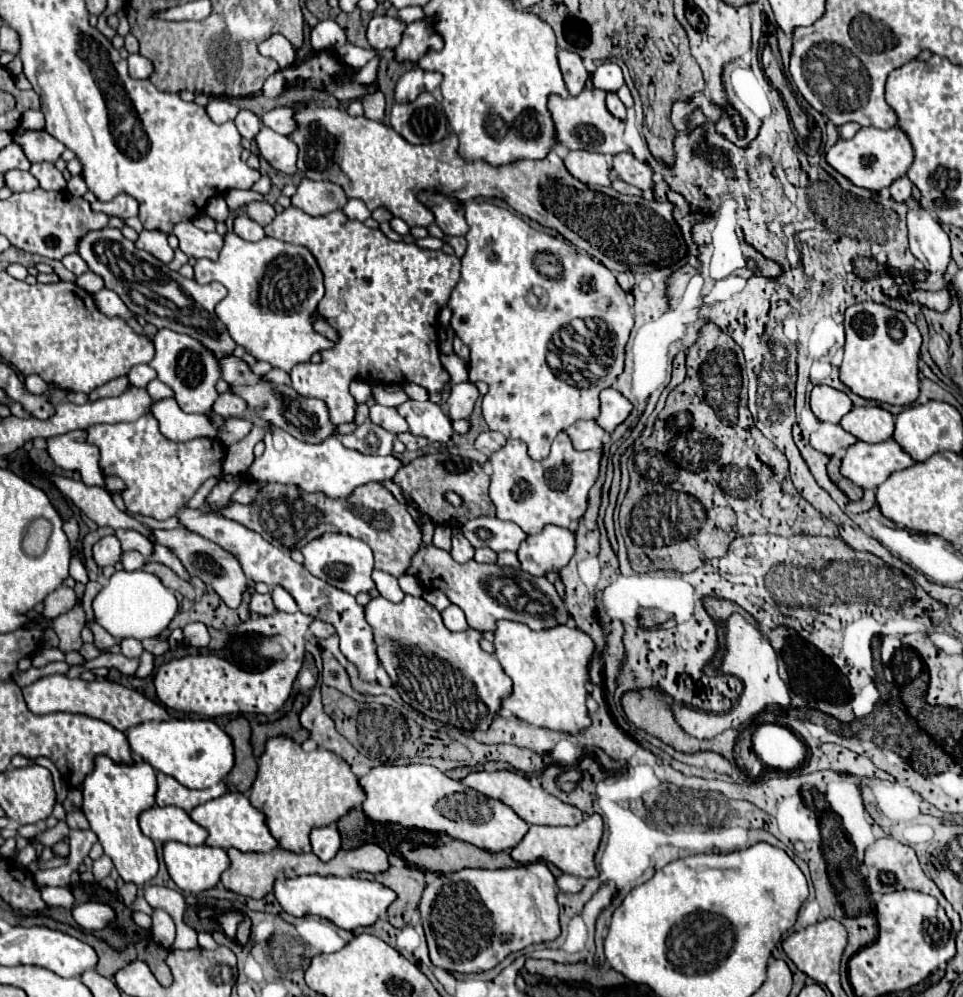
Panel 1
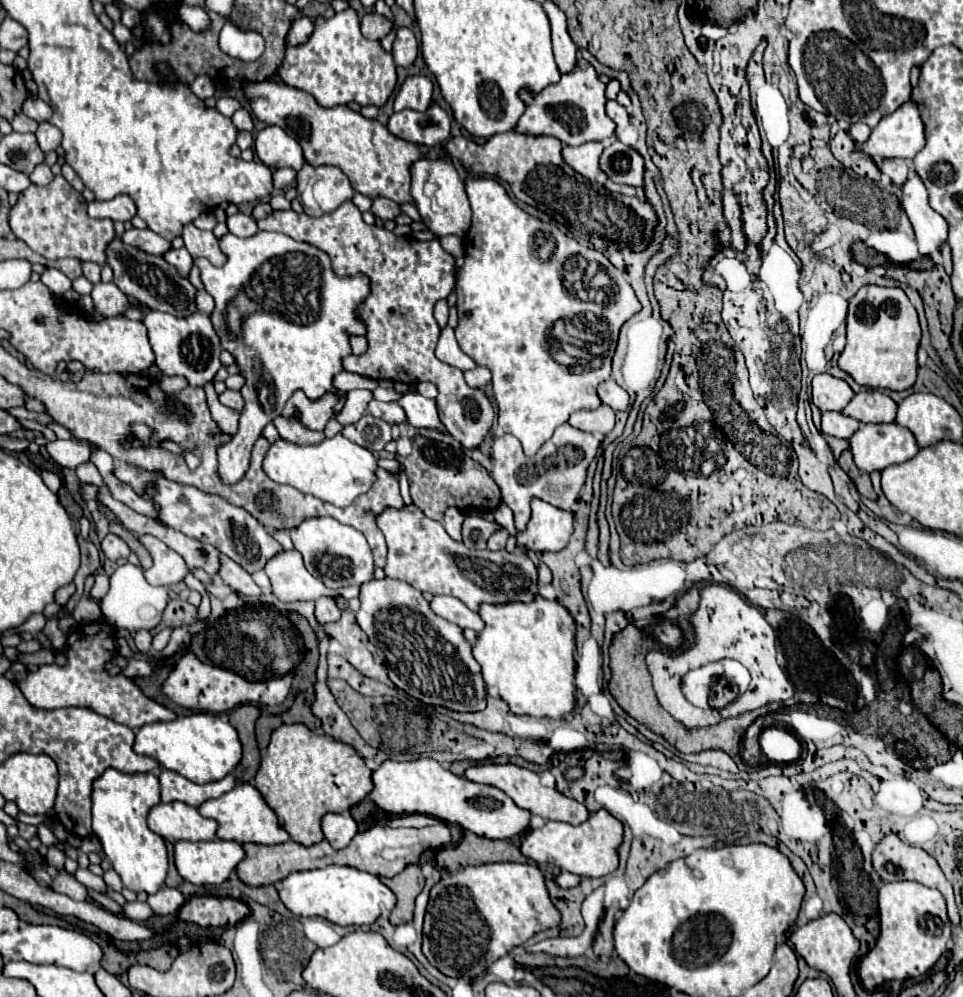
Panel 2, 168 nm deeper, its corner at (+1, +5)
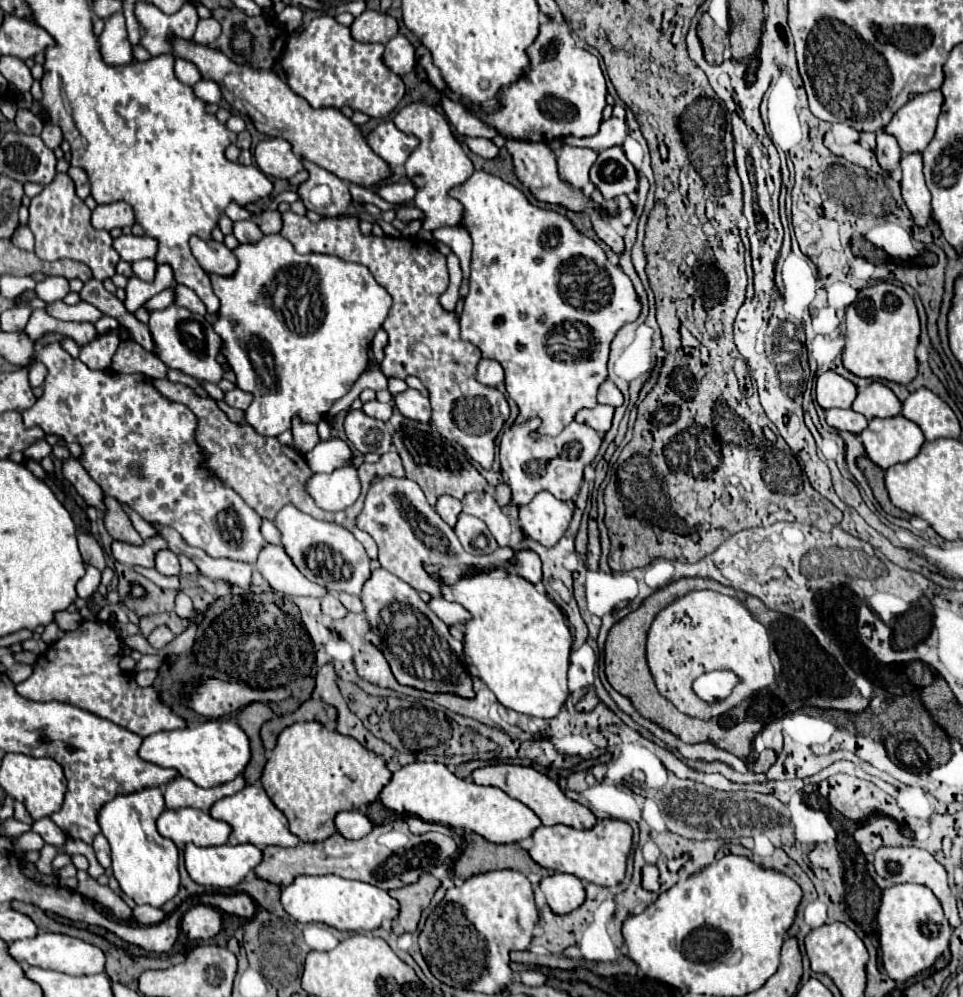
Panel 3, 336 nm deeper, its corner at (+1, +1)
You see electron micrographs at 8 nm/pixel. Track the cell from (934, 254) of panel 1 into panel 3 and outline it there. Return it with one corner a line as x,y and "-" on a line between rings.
920,152
904,154
900,160
900,166
902,166
902,182
900,182
902,196
916,224
924,226
932,218
932,208
930,208
930,190
926,188
924,174
922,174
922,168
924,168
922,154

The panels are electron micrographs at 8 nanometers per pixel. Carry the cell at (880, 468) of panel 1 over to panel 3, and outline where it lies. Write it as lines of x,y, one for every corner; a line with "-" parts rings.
902,414
892,418
872,418
860,438
868,458
882,470
912,460
926,440
920,426

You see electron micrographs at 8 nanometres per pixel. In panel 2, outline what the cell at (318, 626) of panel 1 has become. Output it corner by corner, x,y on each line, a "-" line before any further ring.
324,596
324,598
318,598
316,600
316,620
320,624
328,624
328,622
338,622
340,620
340,610
336,608
334,600

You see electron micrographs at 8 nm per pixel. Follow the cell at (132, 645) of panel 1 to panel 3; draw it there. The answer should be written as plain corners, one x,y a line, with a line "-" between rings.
158,626
150,636
148,636
148,642
154,646
154,648
162,648
162,646
166,646
168,642
172,642
174,640
174,634
172,634
172,630
168,628
168,626

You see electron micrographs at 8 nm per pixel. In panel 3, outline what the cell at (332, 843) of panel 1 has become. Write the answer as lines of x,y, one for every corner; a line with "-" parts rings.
352,810
352,812
340,812
336,816
336,828
344,838
358,840
358,838
364,838
374,826
364,812

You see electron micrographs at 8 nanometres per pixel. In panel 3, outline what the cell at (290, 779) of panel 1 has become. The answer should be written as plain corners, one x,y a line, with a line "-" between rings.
302,722
284,728
278,736
276,748
270,751
262,774
262,786
270,800
282,810
290,822
292,834
302,842
322,842
336,832
334,816
342,810
364,810
368,804
380,798
382,788
390,782
392,772
386,768
384,758
364,748
352,736
344,736
336,730
324,728
320,722

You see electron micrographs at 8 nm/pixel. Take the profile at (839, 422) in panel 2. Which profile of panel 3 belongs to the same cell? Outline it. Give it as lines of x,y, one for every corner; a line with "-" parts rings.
832,408
832,410
826,410
826,422
832,426
832,428
836,428
836,430
848,430
848,432
852,432
852,434
858,434
858,432
862,432
866,426
868,426
868,420
862,416
862,414
858,414
858,412
854,412
852,408

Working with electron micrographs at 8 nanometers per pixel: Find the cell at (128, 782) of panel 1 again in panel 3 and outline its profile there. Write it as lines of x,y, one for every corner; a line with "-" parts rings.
144,788
140,792
134,792
130,796
116,796
112,802
104,804
98,816
102,834
112,846
112,870
120,884
120,888
140,906
148,904
154,908
164,906
168,900
172,900
180,890
180,872
178,872
178,848
172,840
164,838
156,830
156,820
164,812
164,796
160,788

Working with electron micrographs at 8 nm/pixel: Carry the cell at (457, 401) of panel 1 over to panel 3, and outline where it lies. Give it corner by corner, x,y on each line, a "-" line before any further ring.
480,360
476,378
478,378
480,384
498,386
500,382
504,382
504,368
496,360

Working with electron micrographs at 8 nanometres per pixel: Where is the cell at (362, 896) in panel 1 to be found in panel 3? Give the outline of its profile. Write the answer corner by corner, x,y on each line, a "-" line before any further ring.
300,876
282,888
282,906
298,922
322,922
338,930
368,932
380,928
384,920
398,916
398,902
372,884
346,880
340,876

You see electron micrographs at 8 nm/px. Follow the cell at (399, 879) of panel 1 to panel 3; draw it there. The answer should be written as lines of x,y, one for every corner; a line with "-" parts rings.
422,874
420,882
390,892
390,896
400,902
400,916
392,922
394,934
416,932
420,914
430,904
438,886
440,886
438,878
434,878
432,874

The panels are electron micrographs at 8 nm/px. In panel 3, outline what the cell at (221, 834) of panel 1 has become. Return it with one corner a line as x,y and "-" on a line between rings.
250,784
250,786
242,788
240,792
236,792
234,796
218,800
212,806
210,814
212,814
212,818
224,820
232,826
232,834
228,840
232,846
254,844
254,846
266,848
272,844
276,844
276,846
298,846
300,844
300,838
288,830
286,816
272,804
272,800
268,798
266,790
260,784

